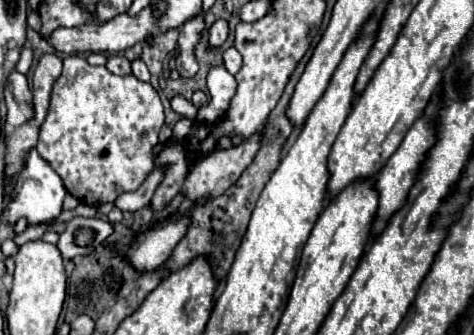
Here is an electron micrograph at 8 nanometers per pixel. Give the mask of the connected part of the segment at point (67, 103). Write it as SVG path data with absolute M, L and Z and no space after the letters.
M75 56L75 64L63 66L61 76L53 84L49 114L41 126L37 152L61 176L69 194L89 206L115 202L123 192L135 192L147 174L153 170L153 146L159 142L157 134L165 124L163 104L151 84L135 76L115 76L107 66L91 66L85 58Z

